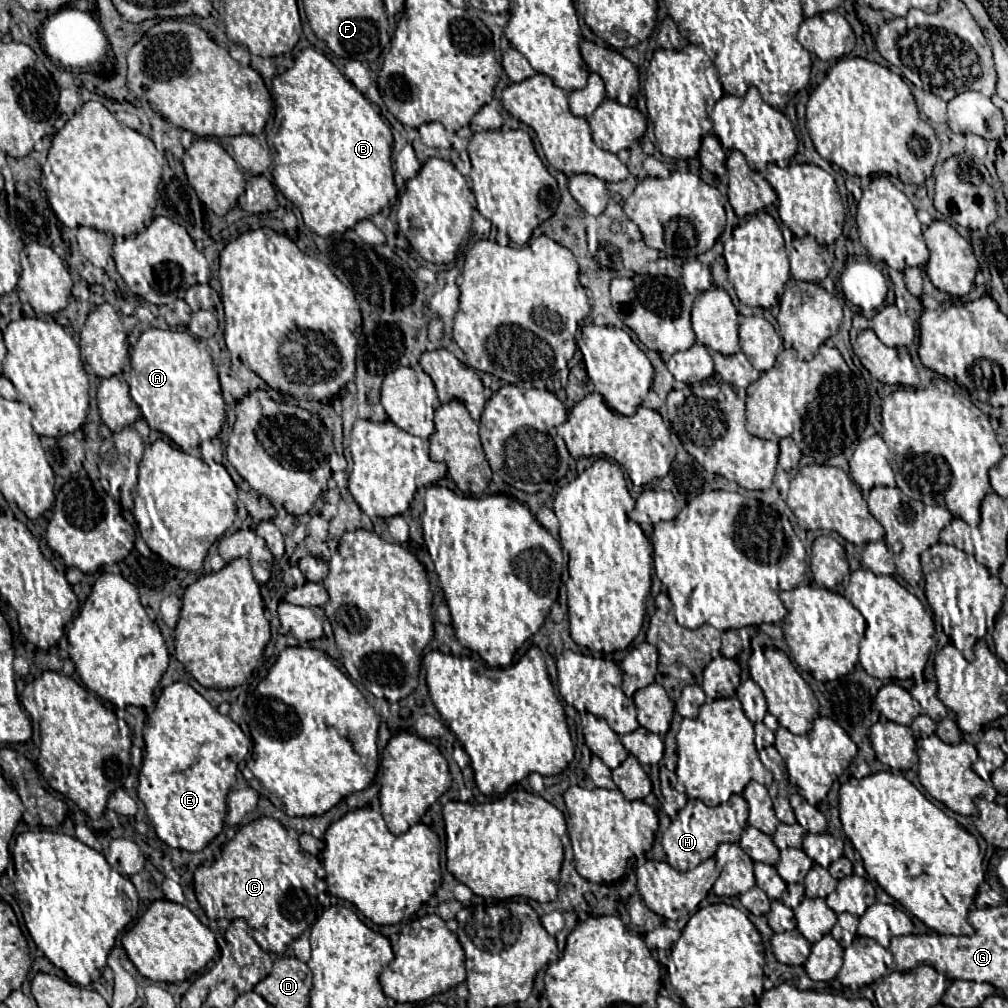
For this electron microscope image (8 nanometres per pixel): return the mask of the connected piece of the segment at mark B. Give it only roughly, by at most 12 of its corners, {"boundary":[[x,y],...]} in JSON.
{"boundary":[[313,48],[273,80],[273,183],[331,236],[397,194],[393,136]]}

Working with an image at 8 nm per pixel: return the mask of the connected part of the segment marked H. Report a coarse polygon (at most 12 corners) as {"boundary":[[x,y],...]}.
{"boundary":[[689,798],[663,832],[675,870],[691,870],[723,842],[739,842],[747,802],[715,808]]}

